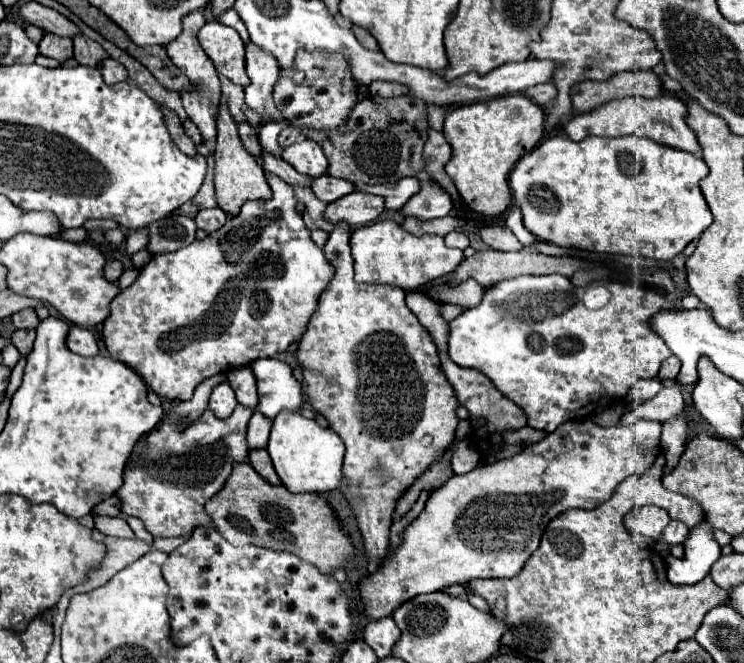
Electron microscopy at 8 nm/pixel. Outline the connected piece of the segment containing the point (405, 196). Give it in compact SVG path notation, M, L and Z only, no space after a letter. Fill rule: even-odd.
M401 178L397 182L387 182L385 186L369 186L369 184L355 184L355 190L365 190L365 194L377 194L385 198L387 210L399 210L415 192L419 192L417 178Z

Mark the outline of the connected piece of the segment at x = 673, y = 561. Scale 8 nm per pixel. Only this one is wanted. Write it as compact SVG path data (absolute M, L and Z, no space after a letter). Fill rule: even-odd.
M707 522L691 528L685 540L685 556L673 558L665 556L667 562L667 578L673 584L697 584L701 582L711 566L721 556L721 546L713 538L713 528Z

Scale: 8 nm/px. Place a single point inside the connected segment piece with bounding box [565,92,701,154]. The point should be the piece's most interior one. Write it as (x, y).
(662, 119)

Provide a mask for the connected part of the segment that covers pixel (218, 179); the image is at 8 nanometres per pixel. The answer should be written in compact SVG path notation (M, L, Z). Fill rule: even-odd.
M219 104L219 116L217 116L215 198L217 198L217 206L225 214L231 214L231 216L235 216L247 200L269 200L271 198L271 188L267 184L265 172L263 172L261 164L243 148L239 134L237 134L237 124L233 122L225 104Z

